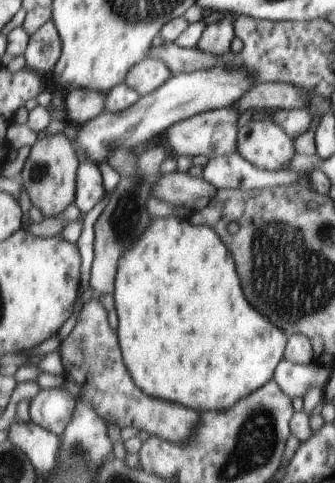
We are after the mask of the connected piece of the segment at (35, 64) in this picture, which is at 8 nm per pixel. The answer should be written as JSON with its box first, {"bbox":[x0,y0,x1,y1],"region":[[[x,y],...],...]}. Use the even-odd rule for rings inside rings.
{"bbox":[26,20,65,74],"region":[[[55,20],[49,21],[40,32],[31,36],[26,53],[28,67],[43,74],[53,74],[65,51],[61,30]]]}

